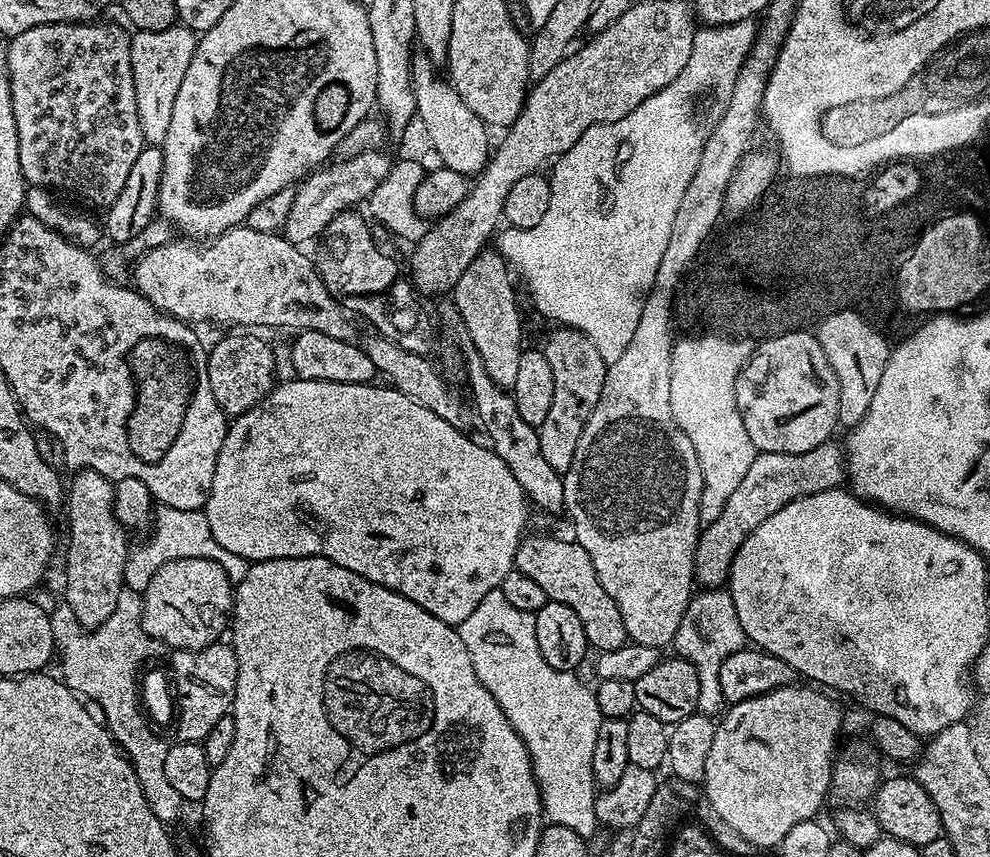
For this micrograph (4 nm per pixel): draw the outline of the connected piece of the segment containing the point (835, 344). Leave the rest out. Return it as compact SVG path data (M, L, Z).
M840 315L828 320L820 336L829 357L832 357L832 365L836 366L836 372L841 378L841 389L838 392L840 403L838 421L841 425L849 427L852 421L859 420L860 416L863 416L864 408L868 407L869 397L872 396L884 365L884 343L881 343L881 338L876 336L868 325L857 320L854 315Z

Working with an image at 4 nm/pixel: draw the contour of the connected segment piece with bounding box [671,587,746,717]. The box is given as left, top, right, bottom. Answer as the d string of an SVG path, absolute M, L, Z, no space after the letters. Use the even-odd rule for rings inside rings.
M723 587L697 591L686 606L686 614L682 614L682 622L678 622L678 634L674 634L671 647L676 648L677 657L689 660L698 670L698 712L715 717L725 711L718 670L725 656L743 649L745 644L742 622L738 622L738 610L734 610L734 598L731 594Z

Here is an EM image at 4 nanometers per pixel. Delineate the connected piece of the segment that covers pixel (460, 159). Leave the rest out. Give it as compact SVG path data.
M423 54L413 55L412 58L412 89L414 90L414 102L416 103L416 116L418 124L424 127L424 132L428 135L428 140L432 143L432 148L436 151L436 156L443 167L454 170L458 174L475 178L484 171L484 167L488 165L490 159L490 144L488 148L488 132L489 125L482 122L482 118L478 118L478 114L474 114L474 110L470 110L470 106L466 106L466 102L462 102L462 98L458 98L458 94L448 83L443 75L438 73L437 65L432 63L429 56Z

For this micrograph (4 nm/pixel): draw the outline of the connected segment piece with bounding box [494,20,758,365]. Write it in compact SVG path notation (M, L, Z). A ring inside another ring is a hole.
M752 20L701 27L694 38L686 70L682 70L670 86L646 98L646 102L630 110L626 118L590 126L570 150L556 157L548 176L550 207L542 222L529 228L509 227L505 236L495 237L495 251L518 280L520 275L533 306L546 319L553 320L553 325L586 334L607 365L614 363L620 352L626 350L630 338L634 338L634 326L640 321L644 297L652 291L658 262L662 262L666 242L670 242L670 230L674 230L674 214L678 214L684 184L704 149L705 133L696 125L696 99L711 88L731 89L756 41L757 31Z

